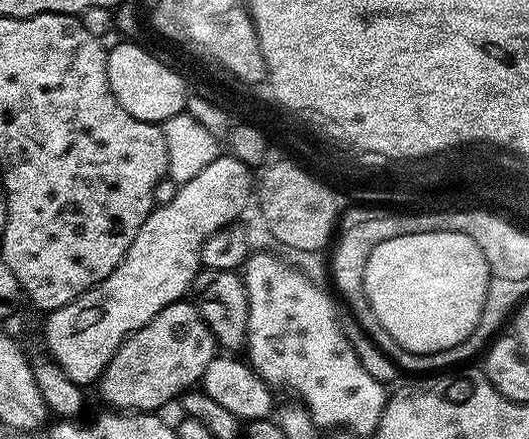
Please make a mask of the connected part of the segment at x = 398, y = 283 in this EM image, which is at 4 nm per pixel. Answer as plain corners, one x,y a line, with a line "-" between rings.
443,231
411,233
409,236
391,237
390,240
384,240
382,243
375,245
366,261
366,299
369,302
371,309
375,311
375,317
378,318
379,324
383,325
384,329
387,329
391,337
394,338
395,342
397,342
403,350
410,351
417,355
425,356
429,353
452,351
455,345
462,343
462,341
479,325
481,314
483,313
483,305
485,304
485,294
488,293
490,286
491,272
489,270
489,262
485,260
483,249
479,249
479,245
475,245
475,241
471,241
471,237
467,237
467,233

